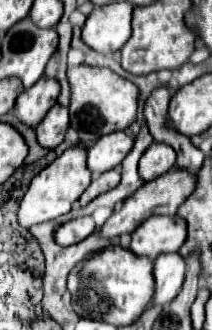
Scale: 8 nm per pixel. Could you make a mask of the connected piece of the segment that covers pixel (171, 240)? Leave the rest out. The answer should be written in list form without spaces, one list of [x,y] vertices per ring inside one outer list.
[[[152,216],[132,232],[130,250],[154,260],[162,252],[176,252],[186,240],[186,222],[178,216]]]

